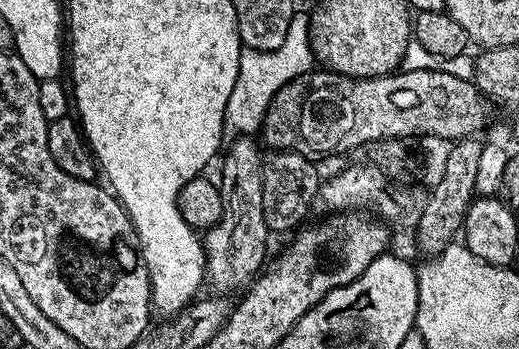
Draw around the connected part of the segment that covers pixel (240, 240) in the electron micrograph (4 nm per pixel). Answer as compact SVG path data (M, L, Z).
M238 135L232 142L229 150L224 151L225 161L221 164L219 179L223 218L219 218L217 225L203 236L205 274L208 283L213 283L221 294L229 294L225 292L233 292L236 288L244 289L262 271L271 239L267 218L263 218L262 149L252 135Z

